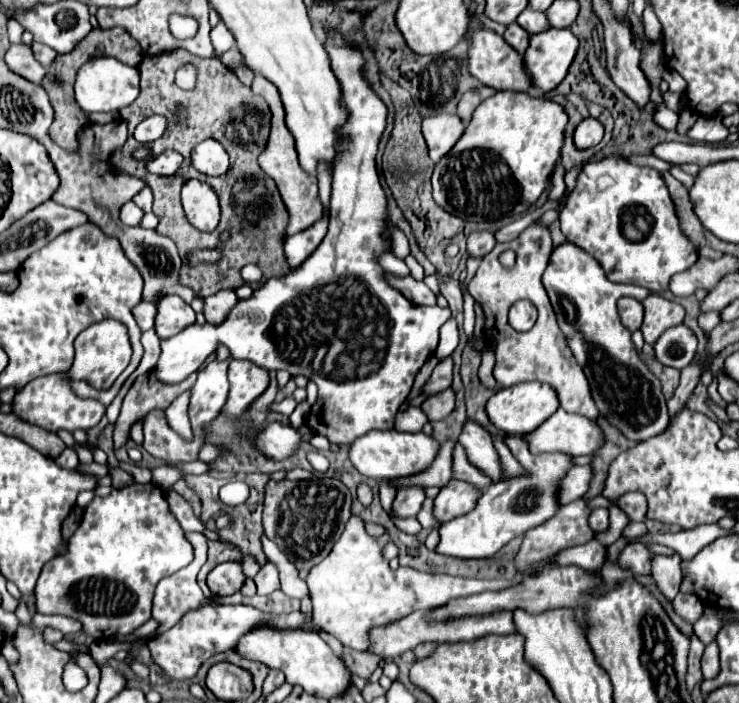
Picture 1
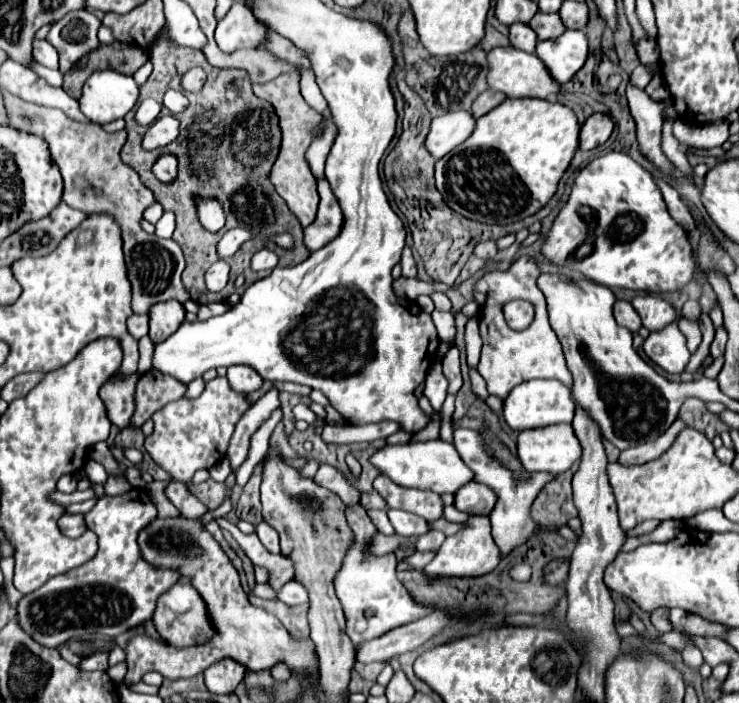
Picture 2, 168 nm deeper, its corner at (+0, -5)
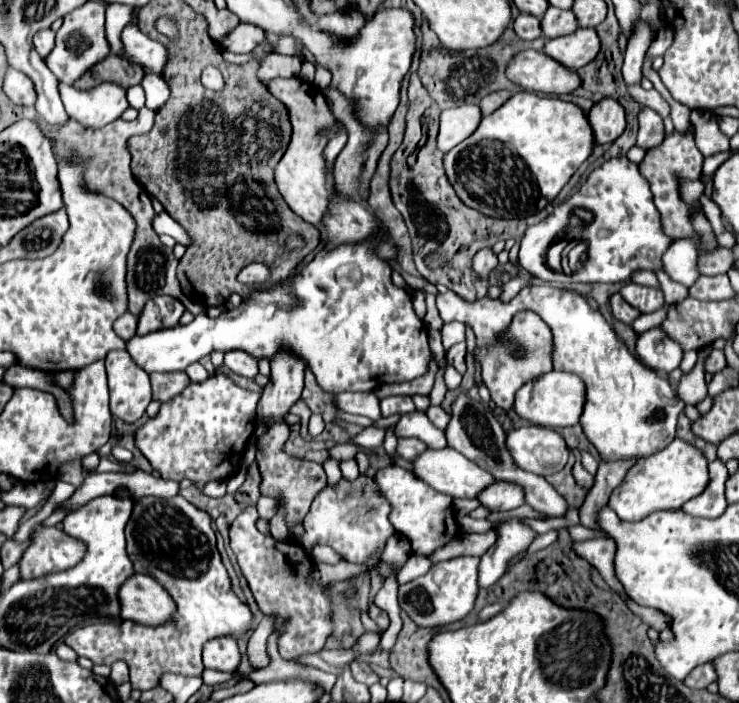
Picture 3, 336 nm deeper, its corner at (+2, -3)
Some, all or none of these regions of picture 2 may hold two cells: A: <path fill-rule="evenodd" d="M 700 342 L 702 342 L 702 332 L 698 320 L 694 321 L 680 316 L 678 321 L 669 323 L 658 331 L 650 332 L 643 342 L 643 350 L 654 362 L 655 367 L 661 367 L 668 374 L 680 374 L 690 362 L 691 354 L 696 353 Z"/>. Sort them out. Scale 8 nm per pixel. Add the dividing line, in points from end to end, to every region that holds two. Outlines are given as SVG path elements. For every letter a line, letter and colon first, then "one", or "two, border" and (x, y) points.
A: two, border (678, 321), (679, 330), (685, 337), (687, 349), (691, 353)

